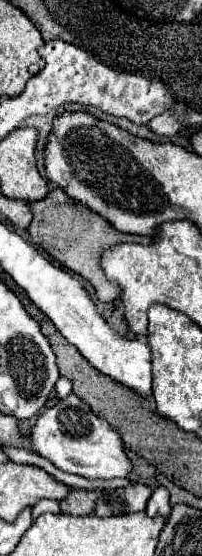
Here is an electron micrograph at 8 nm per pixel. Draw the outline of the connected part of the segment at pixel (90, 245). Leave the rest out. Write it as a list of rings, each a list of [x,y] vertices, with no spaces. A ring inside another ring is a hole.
[[[53,189],[45,199],[31,203],[31,209],[35,213],[33,223],[29,225],[29,233],[33,237],[33,243],[41,245],[63,267],[67,267],[67,269],[79,273],[81,277],[89,279],[91,285],[97,291],[99,301],[107,301],[107,303],[115,301],[119,297],[119,293],[121,293],[119,285],[117,285],[117,293],[115,293],[115,281],[109,281],[105,277],[103,269],[99,267],[101,253],[105,249],[121,245],[121,243],[143,243],[143,245],[149,245],[153,241],[153,237],[143,237],[143,235],[131,235],[131,233],[117,231],[105,217],[101,217],[99,213],[91,211],[89,207],[73,201],[61,189]]]

